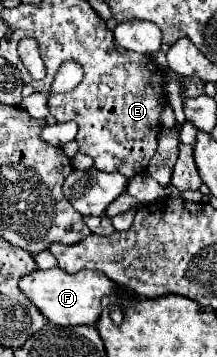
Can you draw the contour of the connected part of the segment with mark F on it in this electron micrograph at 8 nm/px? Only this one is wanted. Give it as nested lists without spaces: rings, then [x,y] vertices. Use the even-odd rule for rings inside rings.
[[[54,267],[54,269],[48,269],[48,271],[36,271],[36,273],[30,273],[30,275],[22,277],[20,279],[20,291],[24,295],[28,295],[28,299],[34,301],[34,305],[44,313],[44,317],[50,323],[64,325],[64,327],[66,325],[96,325],[96,321],[100,317],[100,311],[102,311],[100,299],[104,295],[122,297],[122,307],[120,305],[110,307],[114,323],[118,325],[124,319],[124,305],[136,295],[136,293],[128,291],[126,287],[116,285],[112,279],[108,279],[100,271],[78,271],[78,273],[70,275],[60,267]]]

